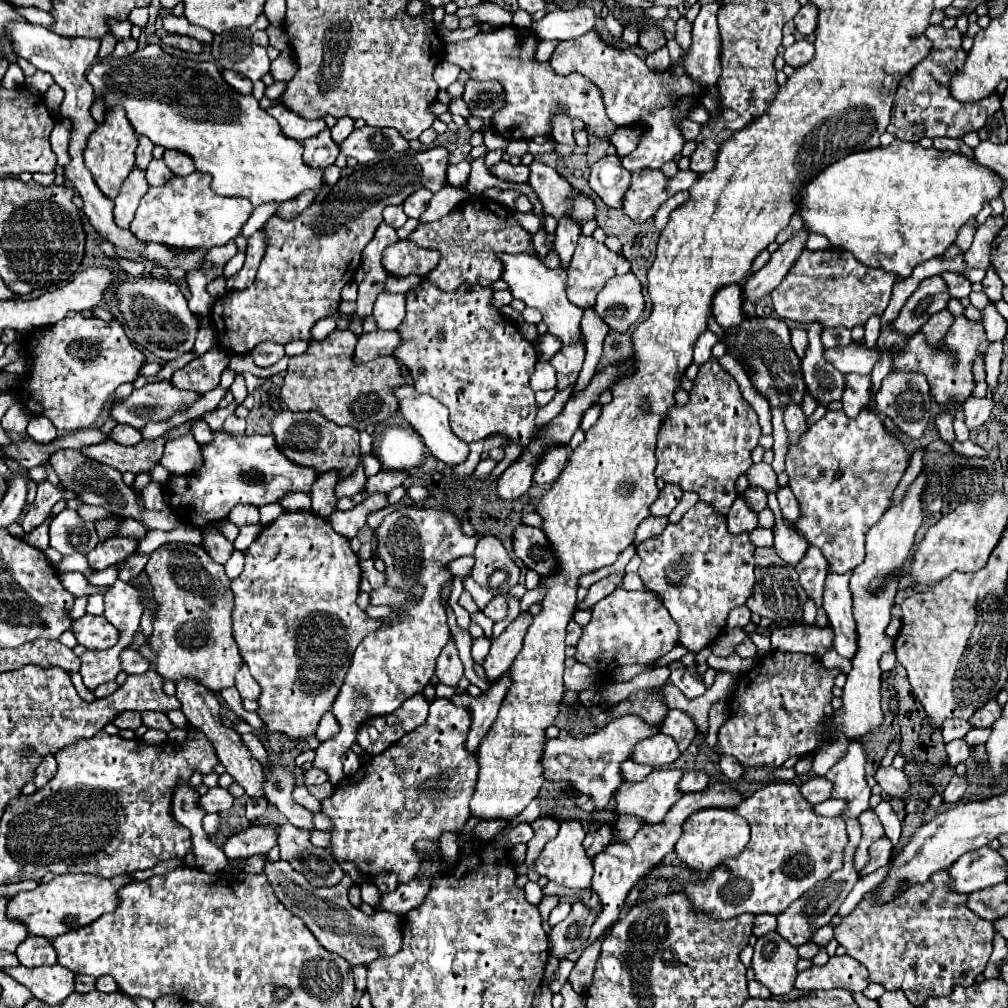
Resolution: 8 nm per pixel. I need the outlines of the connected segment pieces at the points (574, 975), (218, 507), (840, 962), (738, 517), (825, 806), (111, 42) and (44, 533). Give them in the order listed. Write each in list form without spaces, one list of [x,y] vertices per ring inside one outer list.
[[[592,941],[584,947],[580,959],[576,961],[576,967],[570,973],[570,983],[572,983],[574,991],[586,993],[588,985],[592,983],[592,973],[594,973],[598,955],[600,955],[600,941]]]
[[[222,431],[214,433],[214,441],[210,445],[202,445],[202,453],[204,453],[204,467],[194,473],[192,477],[172,477],[172,481],[168,483],[170,489],[170,507],[176,509],[176,513],[180,513],[180,517],[184,517],[186,523],[192,523],[196,527],[210,523],[210,521],[218,521],[224,519],[230,509],[238,503],[248,503],[248,505],[268,505],[268,503],[280,503],[282,497],[286,497],[288,493],[312,493],[312,485],[316,481],[316,469],[312,467],[302,467],[292,463],[288,457],[284,457],[284,453],[280,453],[280,447],[276,445],[272,435],[240,435],[240,437],[228,437]]]
[[[832,955],[826,965],[812,965],[796,977],[796,989],[848,989],[864,991],[870,985],[868,969],[848,955]]]
[[[738,495],[728,511],[728,529],[732,533],[742,533],[742,531],[752,531],[756,527],[758,527],[758,513],[754,513],[746,503],[746,499]]]
[[[828,799],[824,803],[818,803],[814,809],[816,809],[816,813],[820,813],[824,817],[836,817],[836,815],[842,815],[846,807],[848,807],[848,801],[844,801],[844,799]]]
[[[106,33],[106,35],[101,39],[101,46],[98,51],[98,57],[99,58],[105,58],[113,52],[115,46],[117,44],[117,41],[110,33]]]
[[[46,519],[42,525],[38,525],[34,531],[30,531],[30,533],[26,533],[26,541],[32,545],[32,547],[36,547],[36,549],[40,549],[40,551],[46,551],[48,549],[48,529],[50,525],[51,519]]]

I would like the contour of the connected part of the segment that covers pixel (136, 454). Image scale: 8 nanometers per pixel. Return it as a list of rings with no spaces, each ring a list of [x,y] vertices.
[[[194,419],[186,421],[184,425],[168,431],[164,437],[158,437],[158,439],[152,439],[152,441],[140,441],[138,445],[134,447],[126,447],[126,445],[118,445],[116,441],[108,439],[104,443],[98,443],[98,445],[92,445],[92,447],[84,447],[82,453],[86,457],[92,457],[108,467],[114,467],[118,471],[130,471],[134,475],[142,473],[142,471],[150,471],[162,457],[164,453],[164,445],[168,439],[176,437],[176,435],[184,435],[184,433],[190,433],[192,431],[192,423]]]

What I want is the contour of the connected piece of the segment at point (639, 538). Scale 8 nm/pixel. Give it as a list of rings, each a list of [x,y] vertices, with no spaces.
[[[650,515],[648,519],[644,519],[644,521],[640,523],[640,527],[638,527],[638,531],[636,531],[634,543],[638,545],[638,543],[642,543],[644,539],[656,537],[666,525],[668,525],[668,519],[666,519],[666,517],[654,517],[654,515]]]

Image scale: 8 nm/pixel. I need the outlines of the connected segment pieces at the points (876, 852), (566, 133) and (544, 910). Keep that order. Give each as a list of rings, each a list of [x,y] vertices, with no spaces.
[[[884,835],[884,837],[880,837],[874,845],[872,845],[872,849],[870,849],[870,863],[860,871],[860,875],[866,875],[866,873],[872,873],[872,871],[876,871],[878,867],[882,867],[882,865],[886,865],[890,859],[892,859],[892,841]]]
[[[556,117],[556,129],[554,129],[554,133],[552,133],[552,139],[554,139],[556,143],[570,145],[572,149],[576,149],[574,127],[572,127],[572,121],[568,121],[568,117]]]
[[[556,895],[542,897],[542,901],[540,901],[540,905],[538,905],[538,909],[540,909],[540,913],[542,913],[542,925],[547,935],[549,935],[551,931],[551,927],[548,925],[548,917],[550,911],[552,911],[556,905],[558,905],[558,897],[556,897]]]

